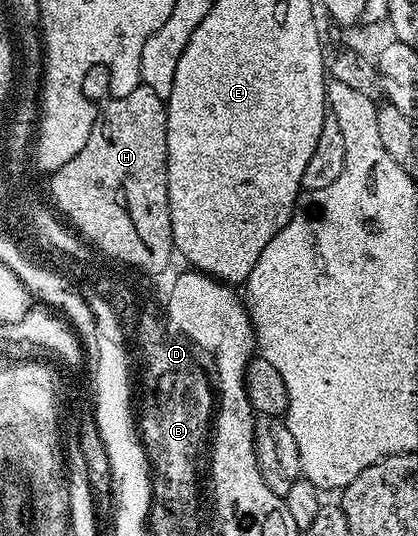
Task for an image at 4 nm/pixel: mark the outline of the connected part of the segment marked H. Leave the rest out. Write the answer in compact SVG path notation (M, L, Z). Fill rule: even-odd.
M138 85L127 93L127 97L118 99L109 99L106 107L102 106L97 113L97 120L91 125L91 133L87 133L87 142L80 149L81 155L77 155L72 163L69 163L60 175L57 175L53 181L53 191L57 196L57 202L65 208L72 216L73 223L79 227L89 238L96 240L105 248L105 251L112 252L113 255L120 255L121 259L129 259L131 263L141 264L142 269L162 269L165 264L165 258L168 253L174 253L173 234L171 233L171 213L169 212L169 194L167 193L167 113L165 112L166 100L160 99L151 88Z

